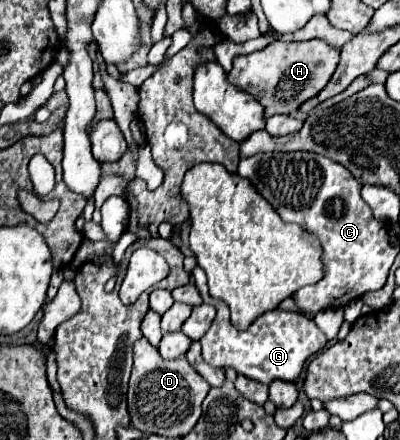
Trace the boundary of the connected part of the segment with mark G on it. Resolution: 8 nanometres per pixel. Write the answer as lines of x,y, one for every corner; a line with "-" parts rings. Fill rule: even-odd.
195,267
193,279
203,297
203,303
209,303
217,309
217,317
215,317
211,329
199,339
199,343
203,347
203,359
213,367
221,367
221,369
233,367
239,375
245,375
259,383
271,383
273,379
295,381
299,377
305,361
311,355
315,355
317,351
321,351
327,343
327,337
319,331
319,327
315,325
313,319
307,319
301,313
281,311
281,309
263,313
261,317
257,317
251,323
249,329
239,331
229,321
229,307
223,301
213,299
209,295
205,271

